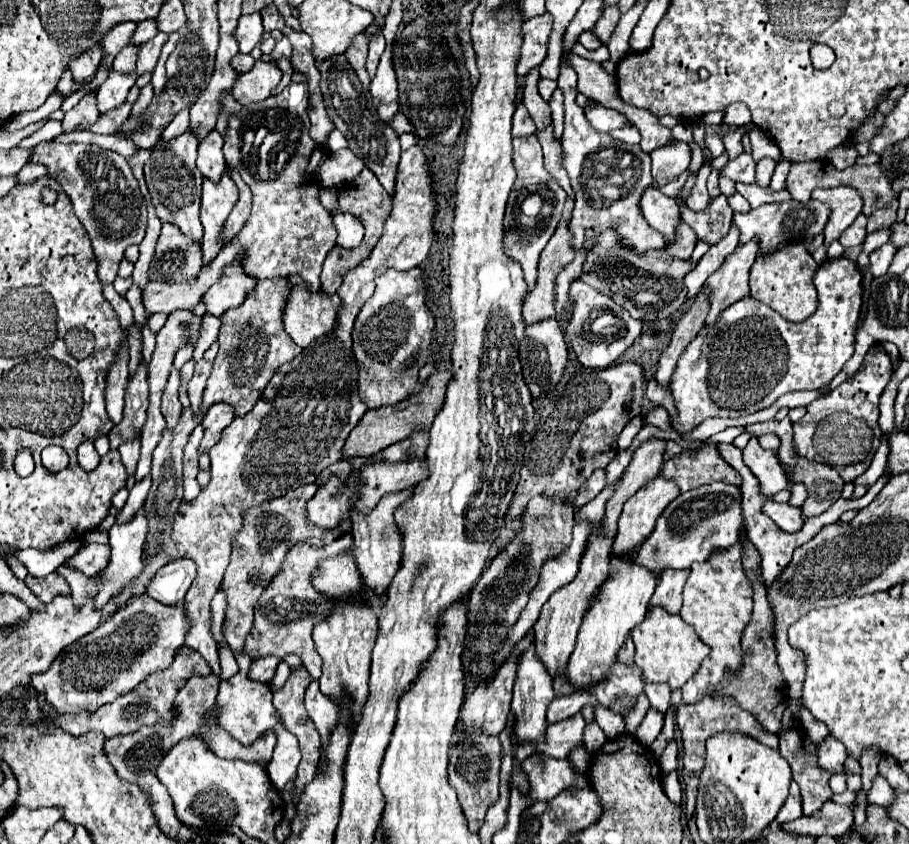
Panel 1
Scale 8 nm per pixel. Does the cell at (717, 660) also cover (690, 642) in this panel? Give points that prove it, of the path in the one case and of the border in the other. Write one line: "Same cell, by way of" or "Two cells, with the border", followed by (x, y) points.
Two cells, with the border (680, 614), (684, 621), (687, 621), (694, 627), (698, 637), (710, 647), (710, 654), (702, 661), (698, 672), (689, 681), (686, 681), (684, 686)

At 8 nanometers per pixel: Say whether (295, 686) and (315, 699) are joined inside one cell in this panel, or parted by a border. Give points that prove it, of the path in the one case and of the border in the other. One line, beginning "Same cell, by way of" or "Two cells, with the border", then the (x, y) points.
Two cells, with the border (313, 678), (313, 681), (306, 689), (304, 705), (308, 712), (308, 717), (314, 722), (316, 731), (320, 734), (321, 746)

